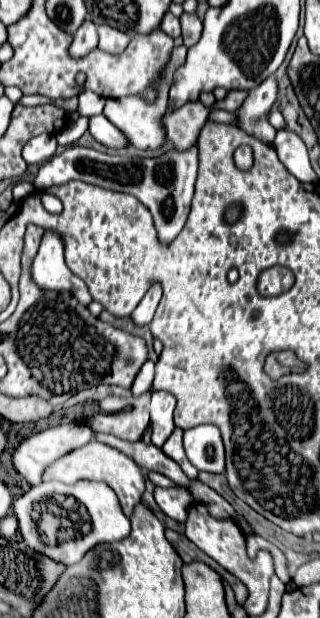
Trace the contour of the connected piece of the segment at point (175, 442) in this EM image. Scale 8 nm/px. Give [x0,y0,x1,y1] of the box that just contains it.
[163,428,197,478]

